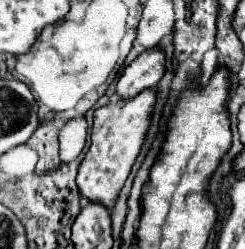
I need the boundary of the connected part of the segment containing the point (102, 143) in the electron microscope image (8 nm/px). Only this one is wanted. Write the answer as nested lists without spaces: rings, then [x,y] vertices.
[[[143,90],[133,98],[117,100],[95,110],[91,146],[79,166],[79,176],[77,176],[77,186],[81,196],[85,196],[87,200],[101,200],[101,204],[105,204],[107,208],[115,204],[115,198],[121,192],[127,176],[131,174],[131,168],[145,142],[145,134],[151,124],[155,102],[157,102],[157,92]]]

